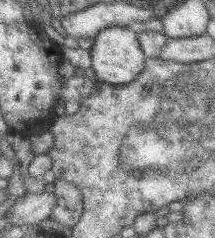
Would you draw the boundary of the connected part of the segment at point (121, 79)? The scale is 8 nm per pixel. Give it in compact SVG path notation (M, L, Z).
M128 27L105 28L94 39L91 51L95 77L111 85L135 81L147 59L136 33Z

